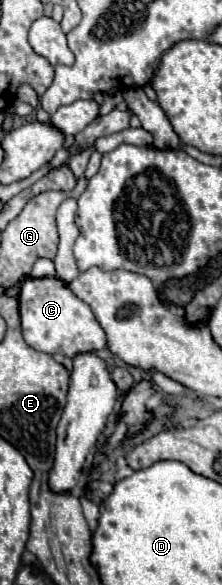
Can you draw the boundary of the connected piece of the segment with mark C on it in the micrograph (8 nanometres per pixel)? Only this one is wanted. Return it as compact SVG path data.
M27 278L21 286L18 296L19 311L21 320L21 332L25 342L45 354L65 354L65 356L75 356L77 352L97 352L107 348L107 334L97 322L93 310L89 304L79 300L71 288L59 280L59 278Z

